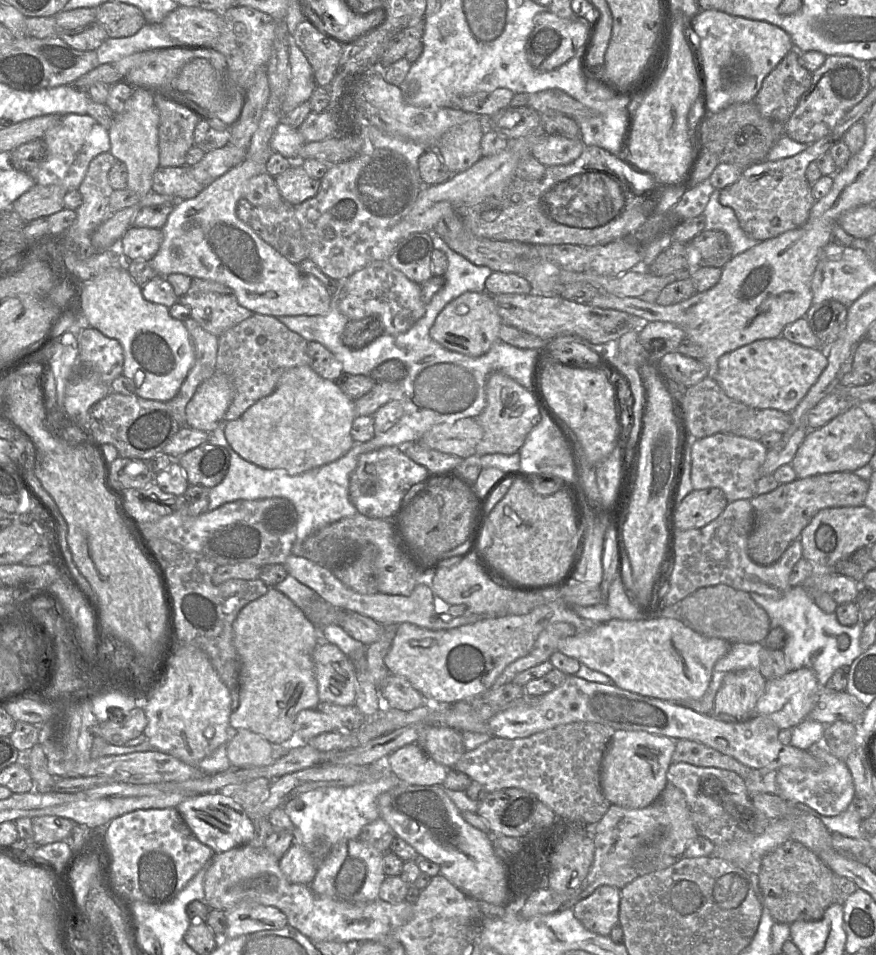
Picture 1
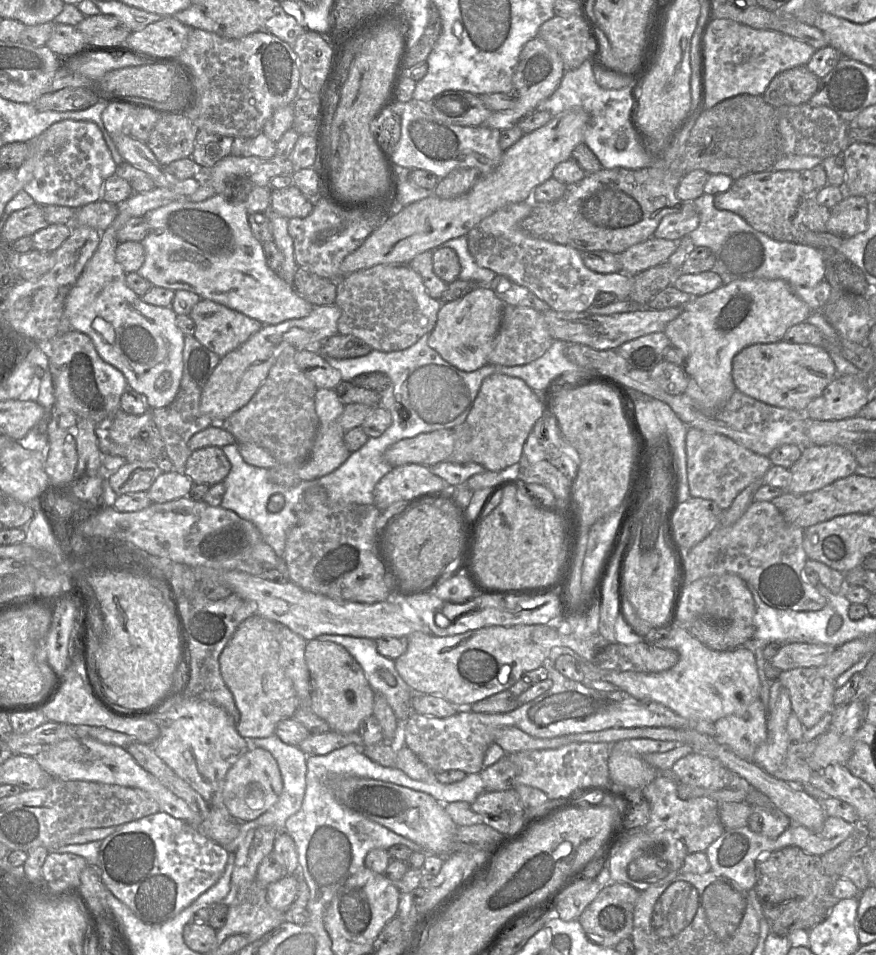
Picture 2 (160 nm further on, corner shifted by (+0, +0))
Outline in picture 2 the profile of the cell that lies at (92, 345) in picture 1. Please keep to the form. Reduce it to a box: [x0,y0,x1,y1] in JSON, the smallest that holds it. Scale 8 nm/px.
[37,330,128,424]

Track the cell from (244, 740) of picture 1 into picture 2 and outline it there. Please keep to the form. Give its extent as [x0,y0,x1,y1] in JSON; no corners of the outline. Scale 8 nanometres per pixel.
[223,747,283,822]

